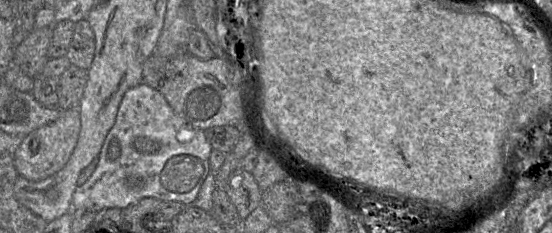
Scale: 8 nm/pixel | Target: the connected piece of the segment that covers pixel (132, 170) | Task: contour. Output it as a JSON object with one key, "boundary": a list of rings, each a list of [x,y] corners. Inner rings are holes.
{"boundary":[[[140,83],[124,94],[115,123],[98,156],[98,165],[86,183],[77,186],[72,209],[87,208],[94,212],[109,208],[123,210],[147,197],[192,206],[210,173],[211,151],[204,130],[176,115],[158,90]],[[137,137],[147,137],[159,143],[158,151],[138,152],[133,144]]]}

